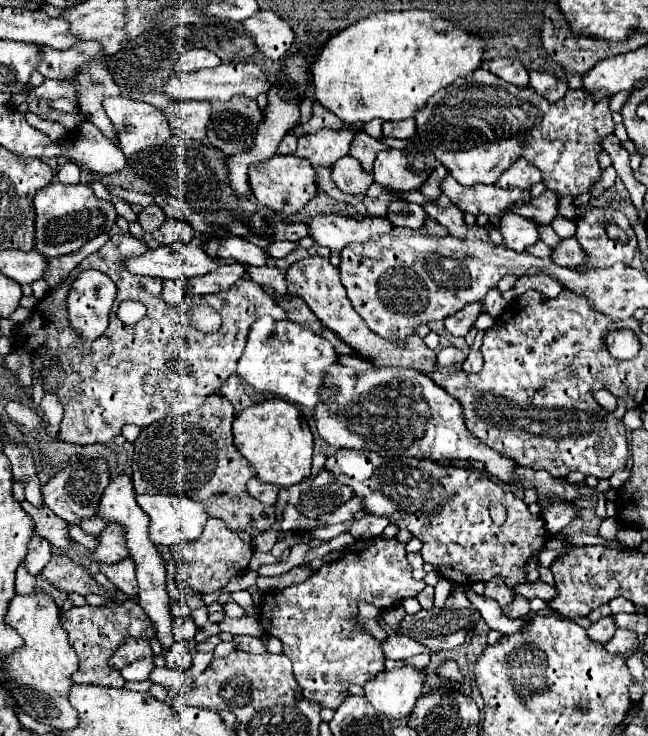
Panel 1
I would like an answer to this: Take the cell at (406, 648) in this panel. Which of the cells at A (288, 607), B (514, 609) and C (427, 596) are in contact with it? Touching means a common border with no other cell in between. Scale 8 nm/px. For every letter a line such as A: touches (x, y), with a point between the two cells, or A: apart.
A: touches (382, 650)
B: apart
C: apart

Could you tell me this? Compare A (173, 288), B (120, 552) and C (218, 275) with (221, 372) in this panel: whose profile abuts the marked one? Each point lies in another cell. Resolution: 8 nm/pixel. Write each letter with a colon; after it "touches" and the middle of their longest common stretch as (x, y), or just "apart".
A: touches (162, 298)
B: apart
C: touches (223, 290)

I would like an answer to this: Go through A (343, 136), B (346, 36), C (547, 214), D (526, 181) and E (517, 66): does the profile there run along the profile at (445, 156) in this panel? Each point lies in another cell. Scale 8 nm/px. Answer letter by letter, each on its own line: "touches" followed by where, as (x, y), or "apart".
A: apart
B: touches (445, 87)
C: touches (555, 192)
D: touches (527, 162)
E: touches (503, 79)

